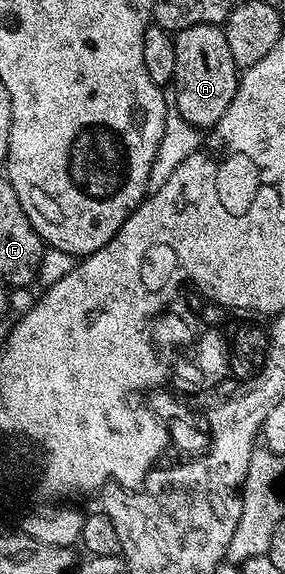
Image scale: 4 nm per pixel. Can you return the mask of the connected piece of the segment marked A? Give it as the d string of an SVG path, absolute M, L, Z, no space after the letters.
M221 24L190 25L173 34L173 45L173 104L187 123L201 131L209 131L222 118L224 111L228 111L228 103L232 103L238 90L240 66L232 59L232 51L228 51L225 28Z

